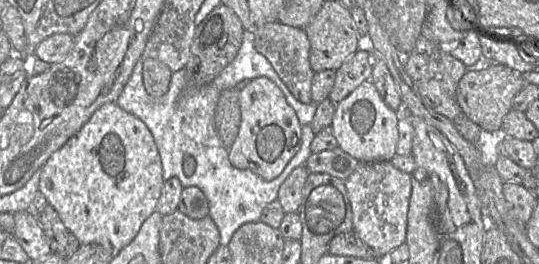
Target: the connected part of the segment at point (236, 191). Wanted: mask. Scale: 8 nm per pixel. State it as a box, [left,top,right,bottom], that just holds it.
[115,30,316,245]

